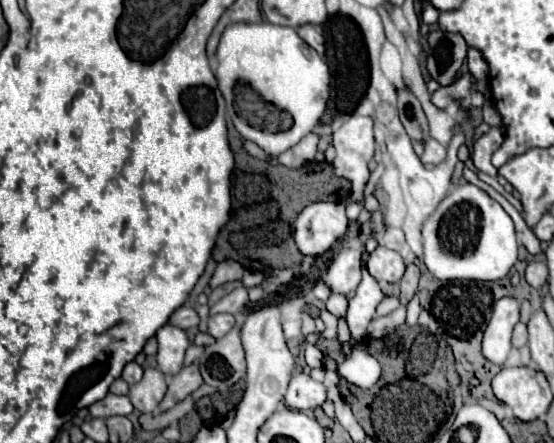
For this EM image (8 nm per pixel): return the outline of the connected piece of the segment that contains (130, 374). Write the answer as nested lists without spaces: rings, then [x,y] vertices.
[[[130,362],[124,366],[124,372],[122,372],[122,378],[128,382],[128,384],[136,384],[140,378],[142,378],[142,366],[138,366],[136,362]]]

